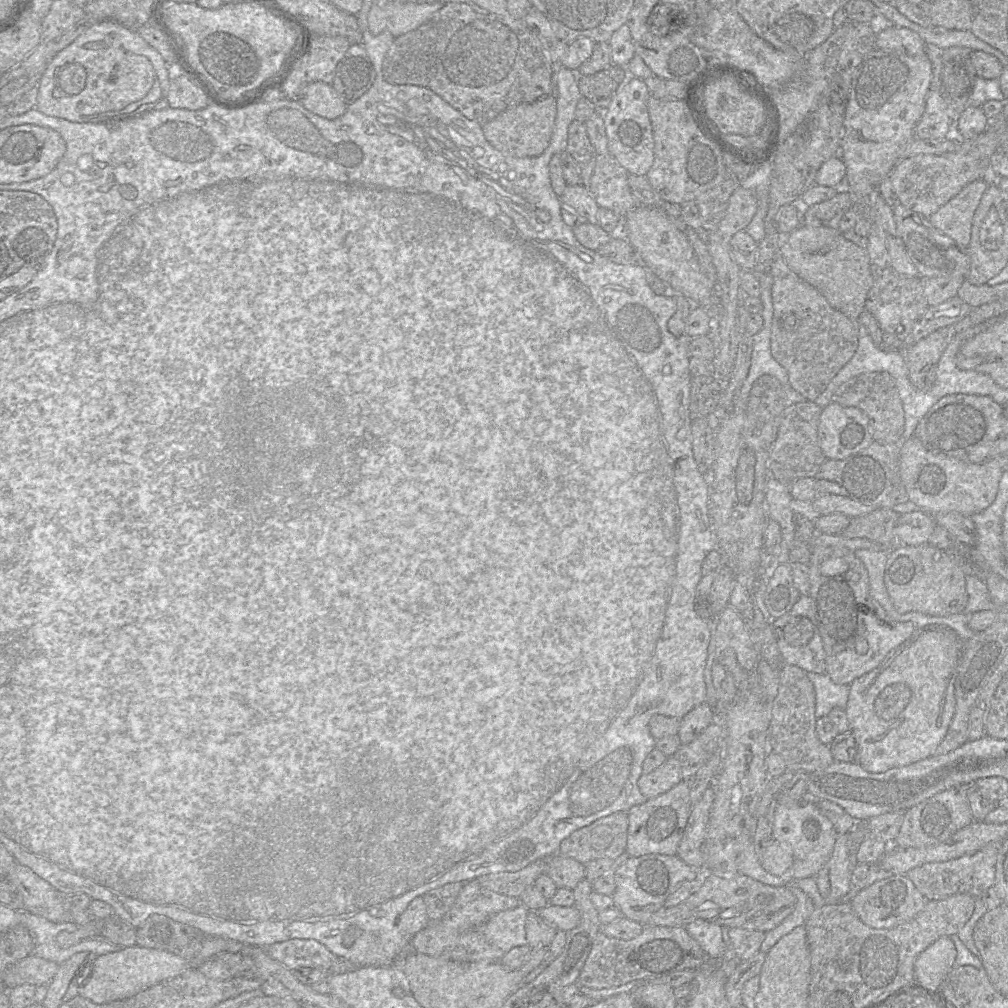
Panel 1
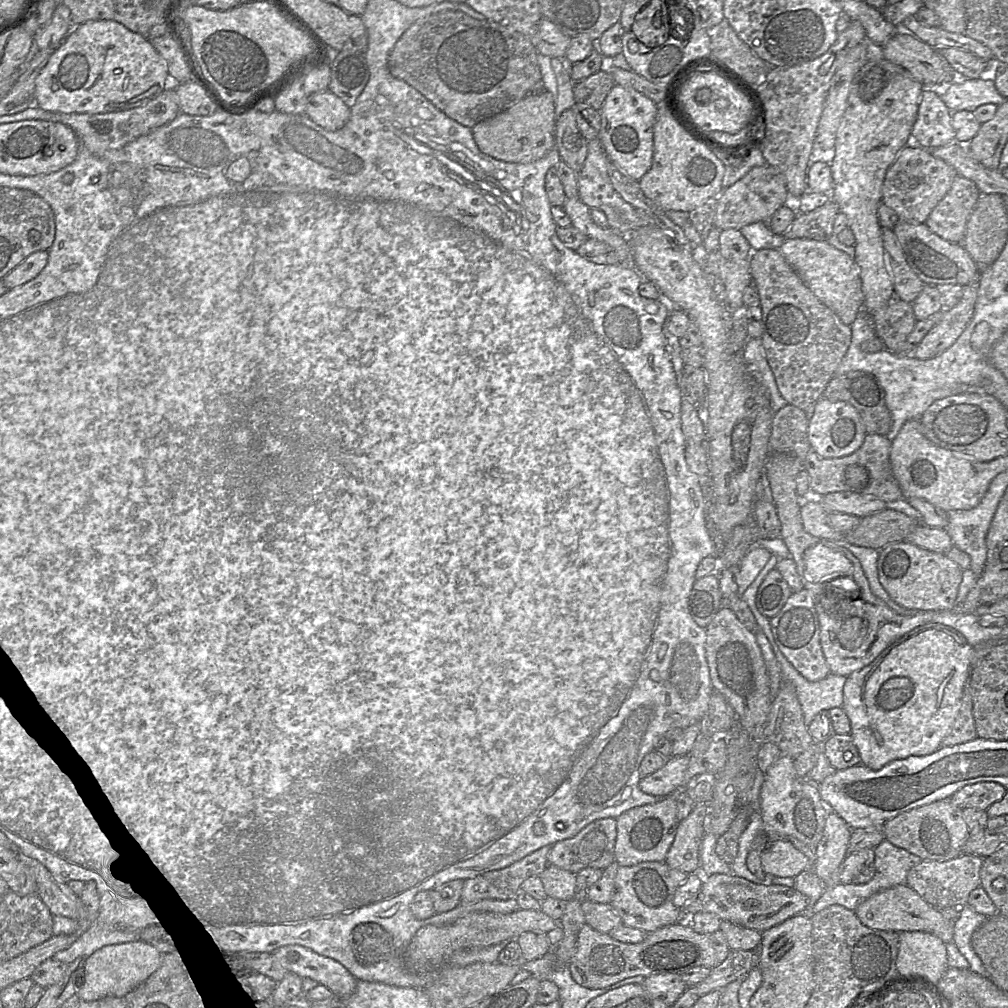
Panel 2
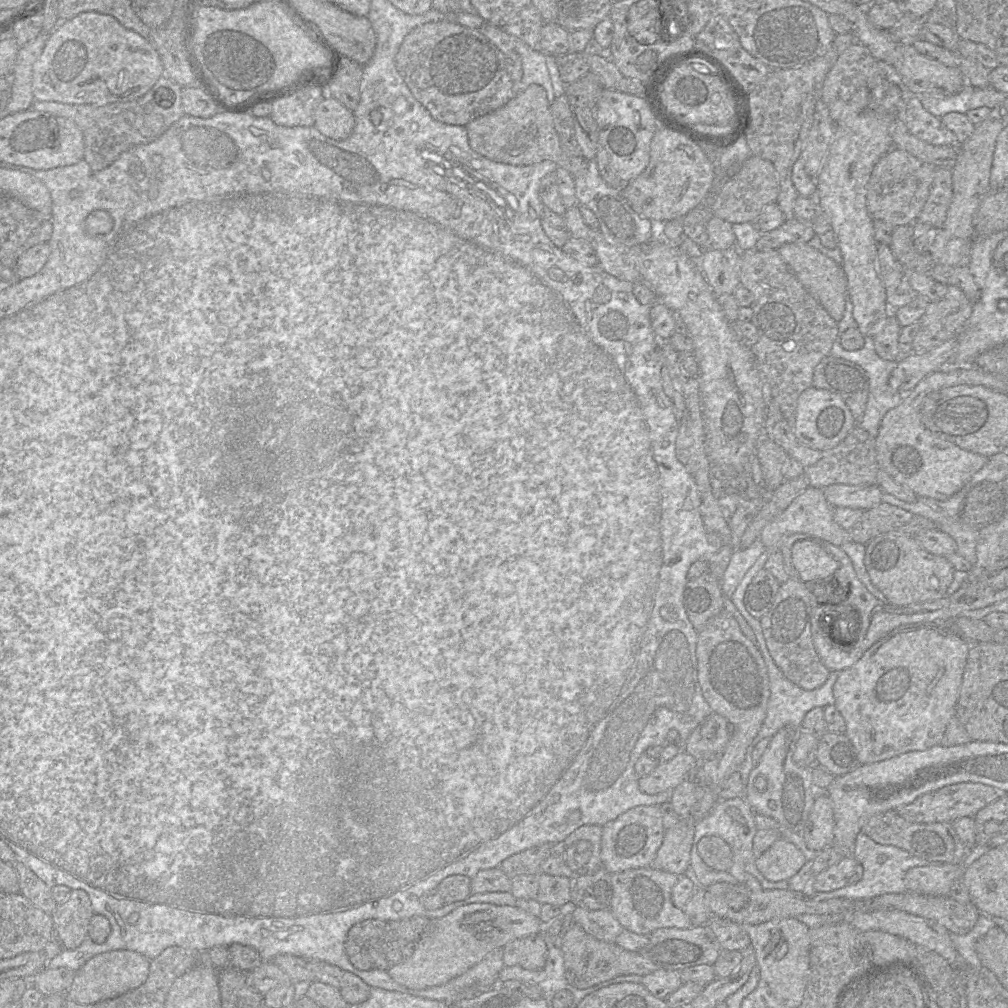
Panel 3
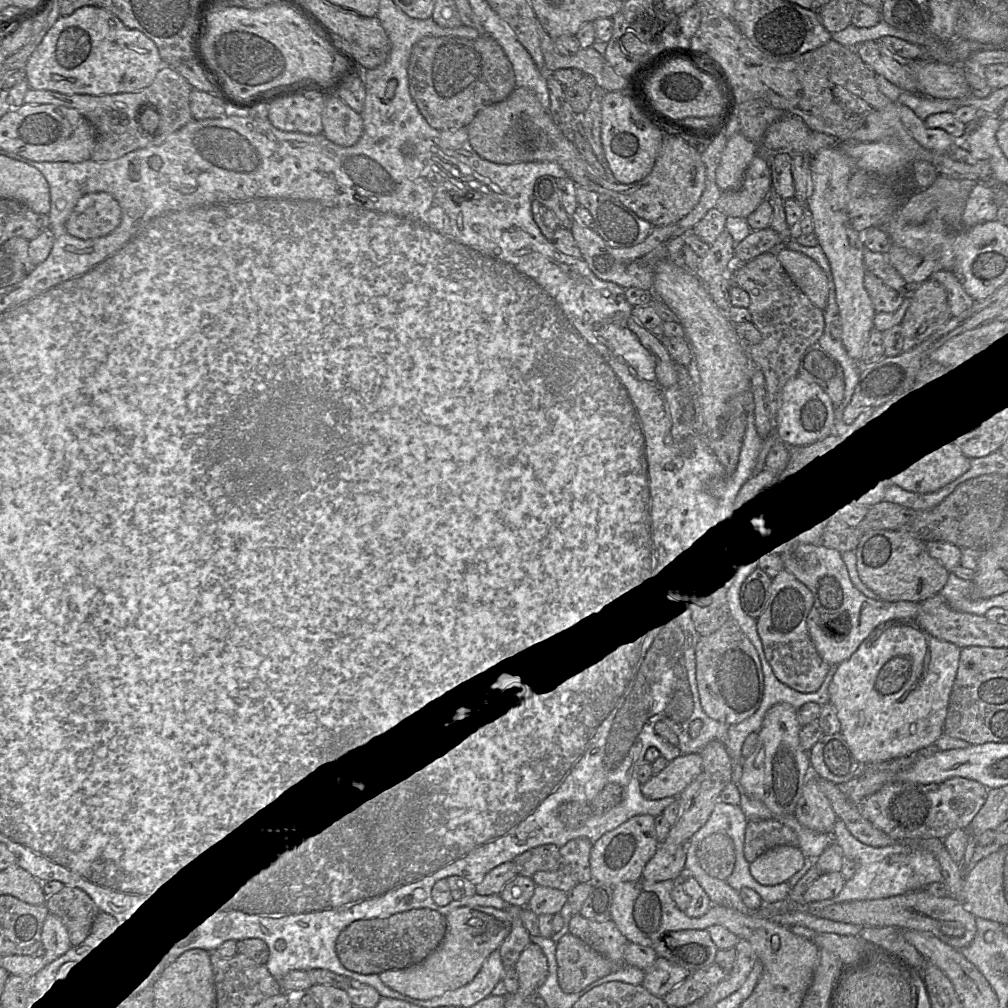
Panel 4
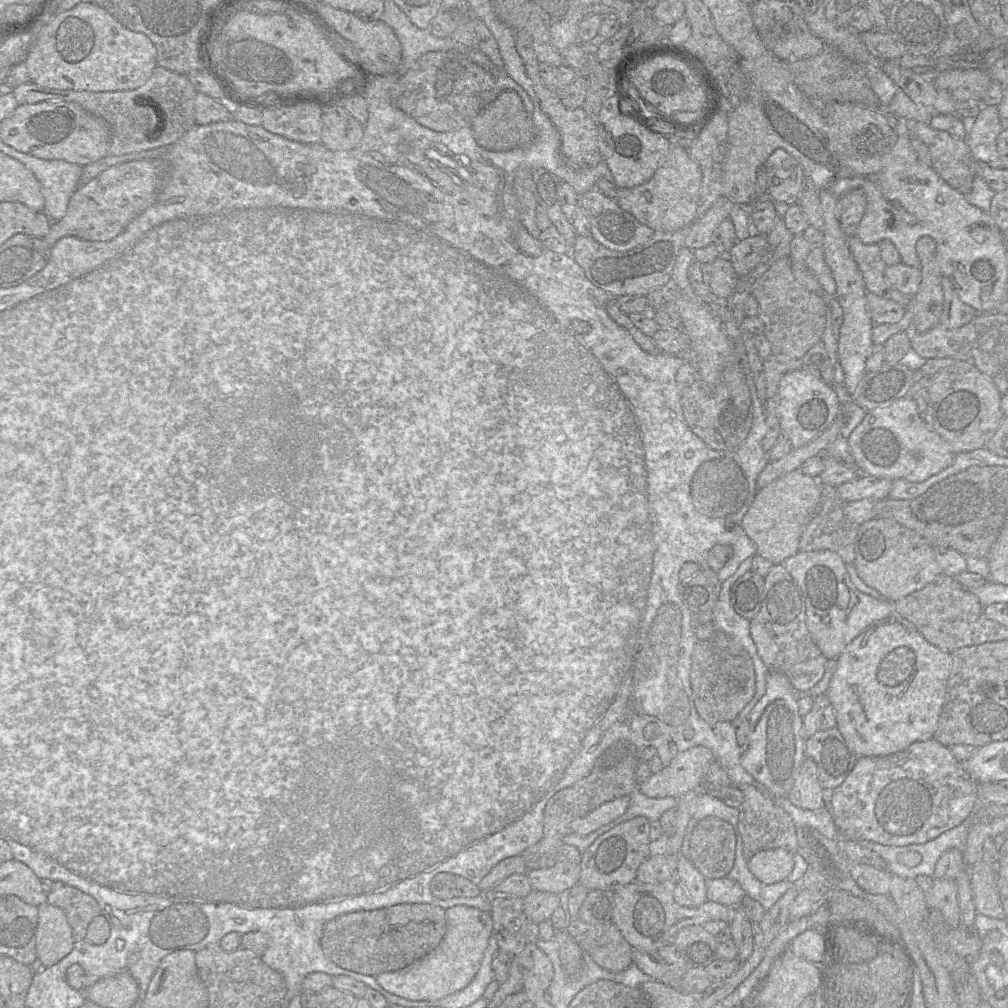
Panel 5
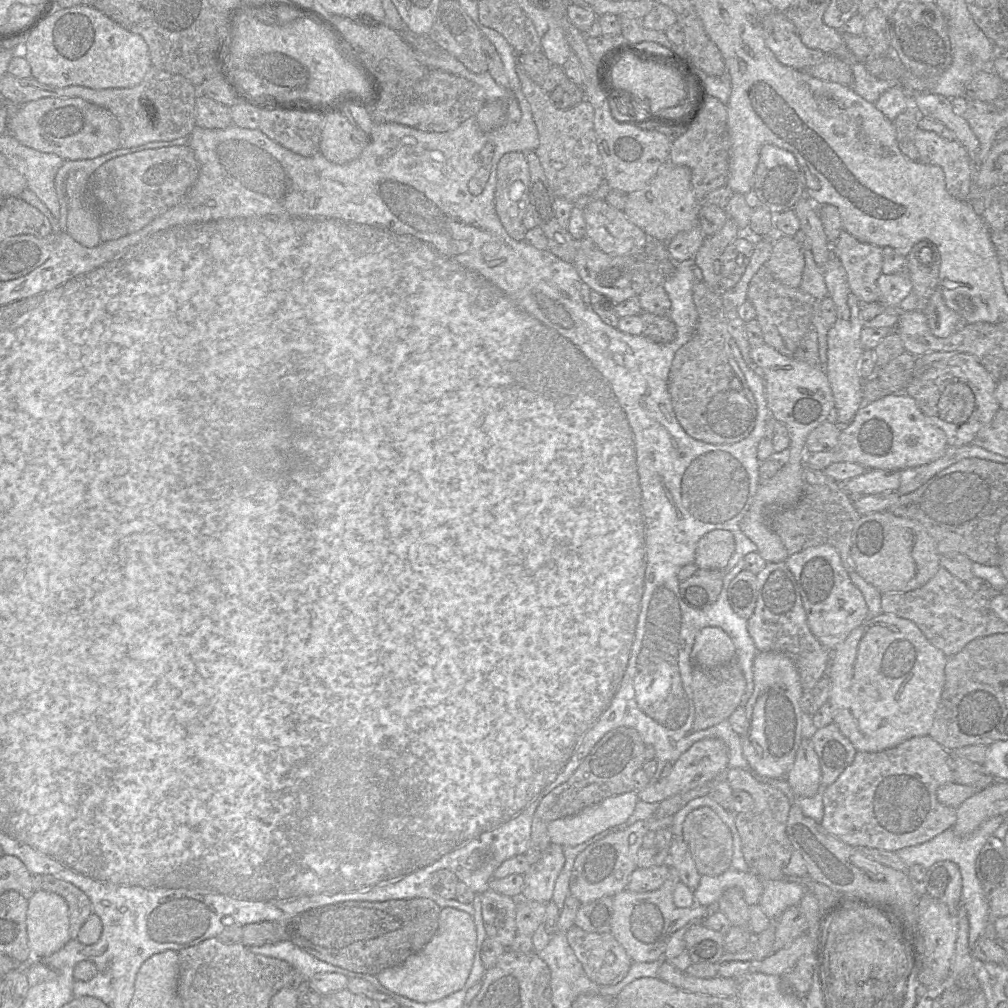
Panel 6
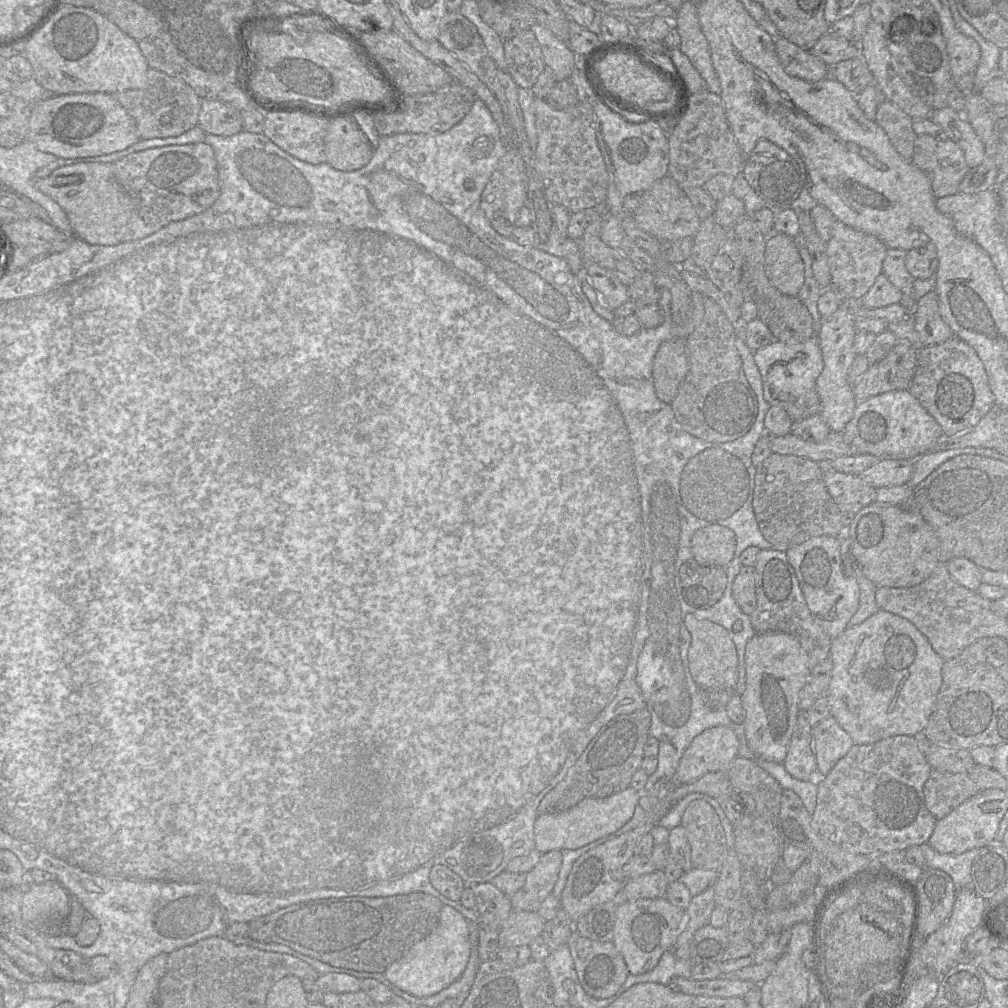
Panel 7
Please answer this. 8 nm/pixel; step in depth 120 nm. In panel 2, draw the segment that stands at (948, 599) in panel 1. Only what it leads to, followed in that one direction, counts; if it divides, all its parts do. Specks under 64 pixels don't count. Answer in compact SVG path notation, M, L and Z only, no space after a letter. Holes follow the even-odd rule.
M900 541L879 550L878 577L891 600L907 611L953 611L963 570L945 554Z

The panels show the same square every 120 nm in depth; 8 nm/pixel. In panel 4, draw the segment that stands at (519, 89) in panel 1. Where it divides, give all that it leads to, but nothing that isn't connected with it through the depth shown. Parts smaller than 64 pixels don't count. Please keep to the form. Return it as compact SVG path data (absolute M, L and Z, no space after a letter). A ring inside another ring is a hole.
M487 34L476 39L422 38L412 48L408 80L410 94L420 113L437 130L467 127L481 109L505 100L516 88L510 60L498 42Z

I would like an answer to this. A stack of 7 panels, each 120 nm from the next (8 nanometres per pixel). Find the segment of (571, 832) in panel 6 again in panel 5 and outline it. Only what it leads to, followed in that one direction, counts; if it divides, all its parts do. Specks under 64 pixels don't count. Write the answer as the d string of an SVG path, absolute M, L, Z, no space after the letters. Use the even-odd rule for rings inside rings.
M629 795L608 801L571 823L572 833L587 835L623 815L629 805Z

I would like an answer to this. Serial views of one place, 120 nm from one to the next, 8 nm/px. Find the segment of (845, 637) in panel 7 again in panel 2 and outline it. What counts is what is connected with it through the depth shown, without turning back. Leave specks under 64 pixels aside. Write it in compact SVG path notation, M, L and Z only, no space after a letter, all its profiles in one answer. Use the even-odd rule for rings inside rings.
M925 624L891 642L873 662L846 678L843 687L843 704L841 708L844 710L850 721L850 735L859 752L861 758L860 764L872 770L880 770L883 766L893 760L905 759L910 756L925 756L942 747L941 742L943 738L950 732L959 714L964 688L968 684L970 671L973 668L974 649L975 648L973 648L956 630L941 624Z

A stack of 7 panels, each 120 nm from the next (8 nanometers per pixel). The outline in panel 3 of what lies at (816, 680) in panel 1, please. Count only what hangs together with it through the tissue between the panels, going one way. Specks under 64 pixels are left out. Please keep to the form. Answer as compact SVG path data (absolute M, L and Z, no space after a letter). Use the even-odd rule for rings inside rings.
M762 652L761 654L763 655L762 657L766 664L769 676L770 696L767 705L767 714L763 722L763 725L760 731L758 732L757 737L748 747L745 760L738 769L738 771L741 773L741 777L744 782L744 797L745 797L745 786L749 777L749 773L755 766L751 758L751 752L754 746L763 738L772 738L772 736L774 736L781 728L785 726L803 730L802 722L808 711L810 711L815 707L824 708L828 705L834 705L835 699L833 695L833 686L840 672L840 671L831 671L828 675L826 682L822 686L814 690L804 690L785 677L782 671L775 664L769 652Z

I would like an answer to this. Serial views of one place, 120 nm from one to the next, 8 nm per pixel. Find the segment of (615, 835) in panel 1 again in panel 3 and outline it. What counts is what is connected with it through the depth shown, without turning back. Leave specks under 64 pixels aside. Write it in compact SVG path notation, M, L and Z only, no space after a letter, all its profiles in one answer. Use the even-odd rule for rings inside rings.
M584 825L566 839L553 844L549 856L542 862L540 873L569 879L593 875L603 867L601 837L603 826Z

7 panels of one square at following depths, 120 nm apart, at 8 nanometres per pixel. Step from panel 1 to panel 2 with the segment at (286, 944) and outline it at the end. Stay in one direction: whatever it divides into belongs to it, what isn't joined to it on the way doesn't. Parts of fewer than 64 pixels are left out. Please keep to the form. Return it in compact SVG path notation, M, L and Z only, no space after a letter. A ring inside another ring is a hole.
M297 944L279 947L273 953L288 972L317 981L341 1000L355 991L358 980L341 963L332 958Z

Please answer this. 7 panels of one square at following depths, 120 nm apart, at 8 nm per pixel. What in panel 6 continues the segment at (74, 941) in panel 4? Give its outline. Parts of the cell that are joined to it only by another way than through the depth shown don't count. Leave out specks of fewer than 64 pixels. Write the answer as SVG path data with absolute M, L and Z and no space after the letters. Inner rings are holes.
M43 875L43 889L61 895L69 907L70 936L76 939L80 929L93 913L93 907L88 896L78 887L68 881L52 875Z

